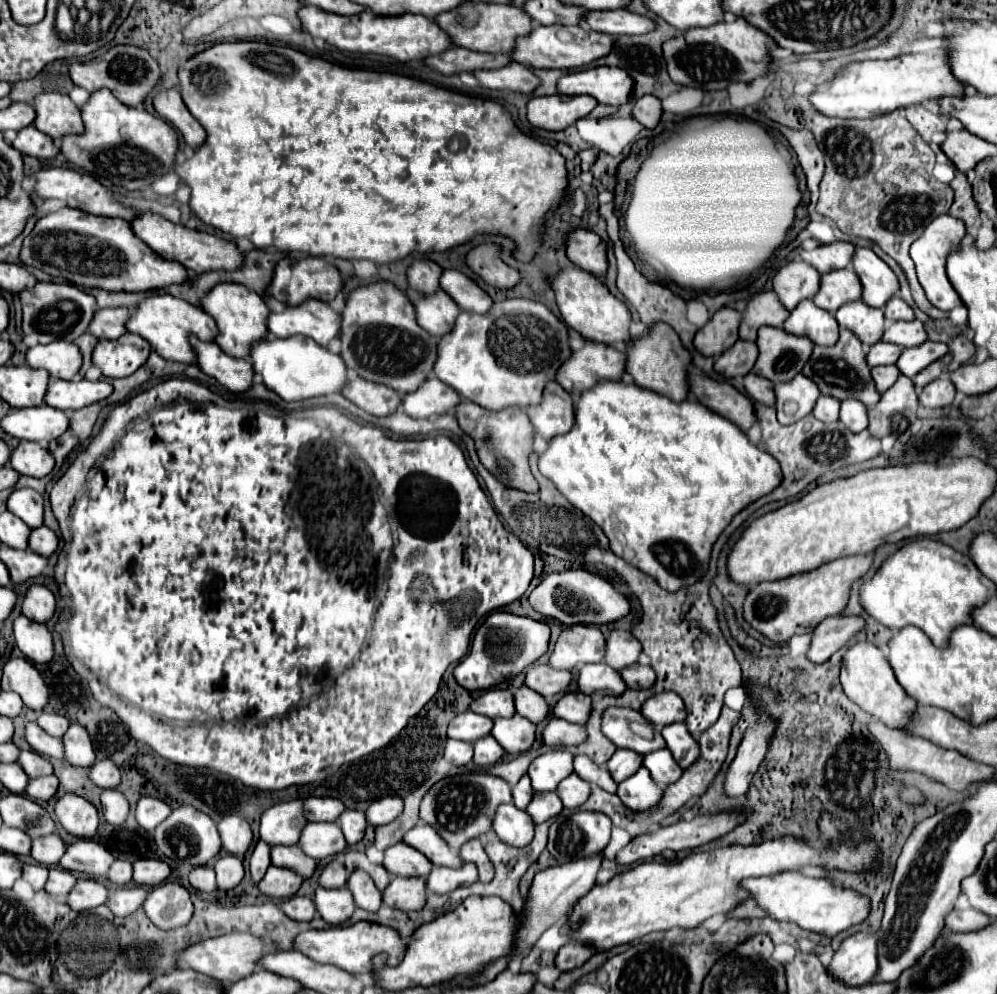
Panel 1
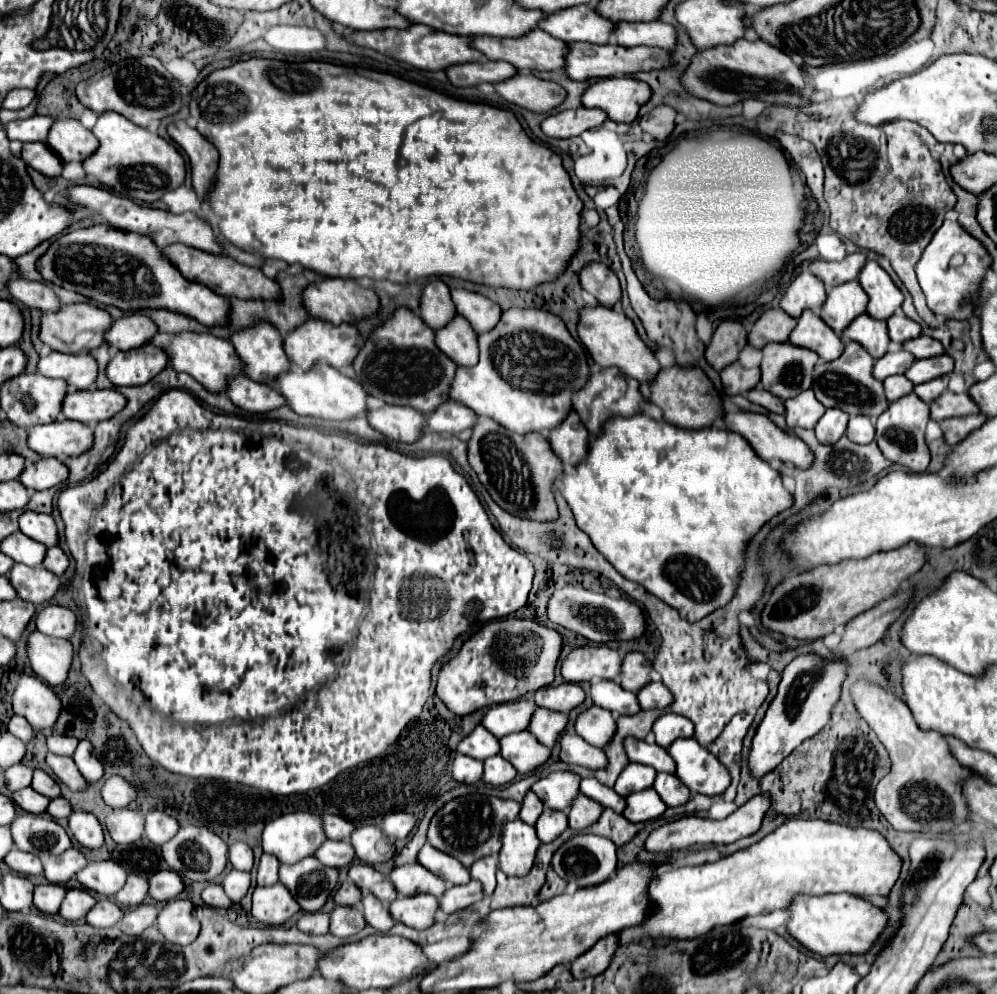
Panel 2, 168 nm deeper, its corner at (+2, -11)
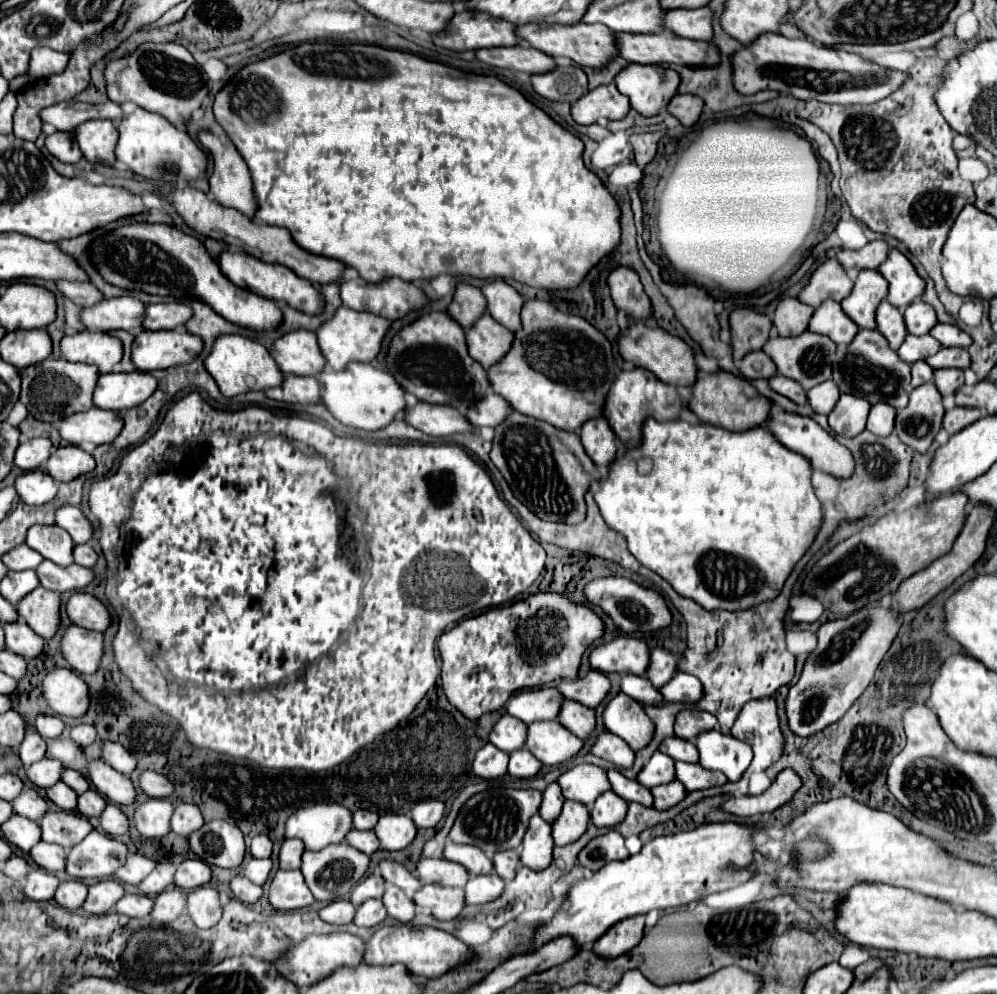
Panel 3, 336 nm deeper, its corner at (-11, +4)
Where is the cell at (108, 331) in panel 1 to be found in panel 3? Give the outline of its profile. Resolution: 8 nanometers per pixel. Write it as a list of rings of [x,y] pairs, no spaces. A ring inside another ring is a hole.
[[[151,303],[145,305],[143,329],[161,331],[175,329],[189,319],[189,307],[185,303]]]

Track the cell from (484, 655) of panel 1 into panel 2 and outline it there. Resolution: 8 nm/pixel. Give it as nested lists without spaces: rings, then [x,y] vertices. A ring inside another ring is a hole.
[[[502,618],[474,632],[456,656],[438,672],[436,696],[456,716],[468,716],[484,706],[518,700],[554,682],[554,668],[562,652],[562,636],[534,620]]]

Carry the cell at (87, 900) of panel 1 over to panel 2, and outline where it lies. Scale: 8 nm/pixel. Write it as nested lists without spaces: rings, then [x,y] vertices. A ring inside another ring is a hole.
[[[100,898],[96,906],[88,912],[86,922],[94,928],[110,928],[120,922],[120,916],[124,916],[124,910],[114,900]]]

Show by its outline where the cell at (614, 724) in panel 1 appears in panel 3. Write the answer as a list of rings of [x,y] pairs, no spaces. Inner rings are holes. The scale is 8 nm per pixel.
[[[665,737],[659,745],[659,751],[669,755],[675,761],[687,761],[697,763],[697,747],[693,741],[679,739],[679,737]]]

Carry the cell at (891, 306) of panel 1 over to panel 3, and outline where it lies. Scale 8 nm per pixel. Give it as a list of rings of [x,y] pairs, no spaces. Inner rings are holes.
[[[921,299],[913,301],[913,303],[903,311],[903,317],[905,317],[907,331],[909,331],[911,335],[925,335],[925,333],[929,333],[929,329],[937,323],[937,315],[935,315],[935,311],[931,309],[931,305],[923,303]]]

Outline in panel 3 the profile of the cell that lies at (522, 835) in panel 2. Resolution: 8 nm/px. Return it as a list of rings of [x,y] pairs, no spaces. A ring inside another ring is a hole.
[[[535,813],[529,821],[529,829],[523,837],[521,863],[533,871],[541,871],[541,869],[545,869],[545,865],[549,865],[551,851],[553,851],[551,825],[547,821],[543,821],[543,817],[539,813]]]

